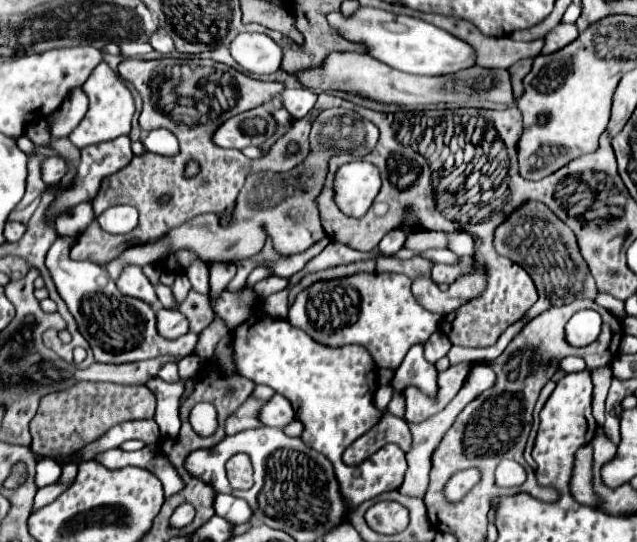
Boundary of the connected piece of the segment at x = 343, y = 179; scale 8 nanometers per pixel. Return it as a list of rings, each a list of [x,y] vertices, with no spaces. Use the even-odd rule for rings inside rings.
[[[353,161],[343,165],[335,175],[335,203],[345,215],[361,217],[371,207],[381,189],[381,175],[375,165],[367,161]]]

